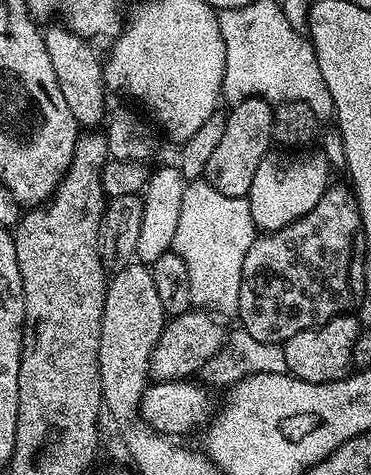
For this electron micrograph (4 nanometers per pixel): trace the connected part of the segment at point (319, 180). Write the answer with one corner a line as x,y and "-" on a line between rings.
272,150
258,162
254,182
246,197
252,222
261,233
277,232
318,206
318,198
330,186
330,167
321,150

